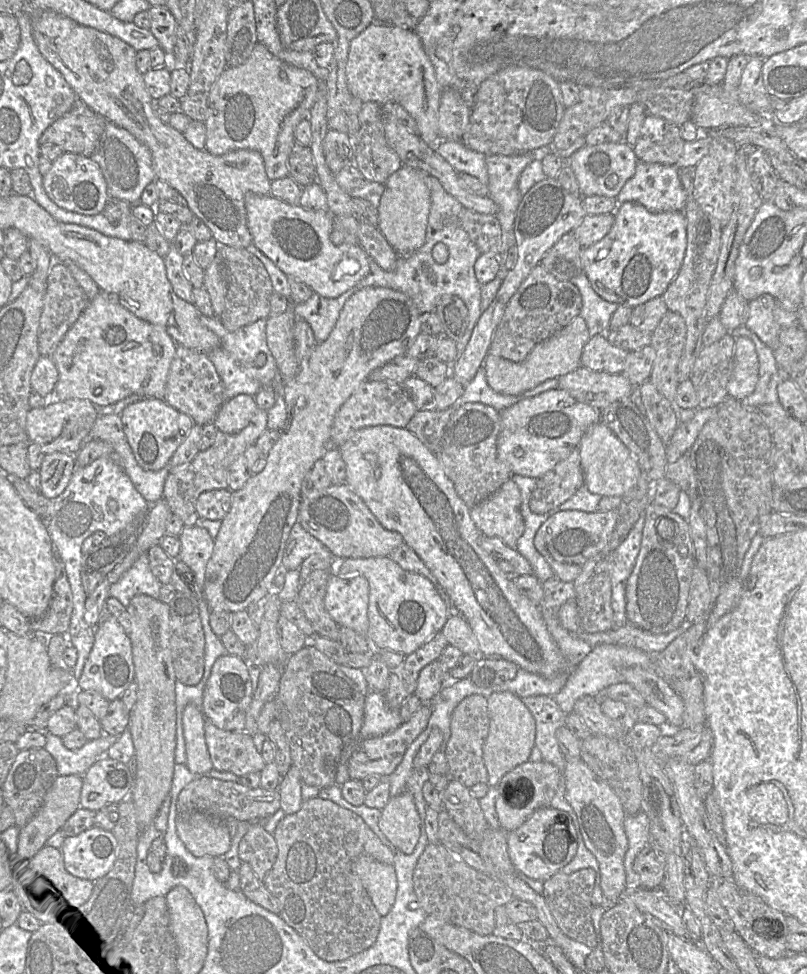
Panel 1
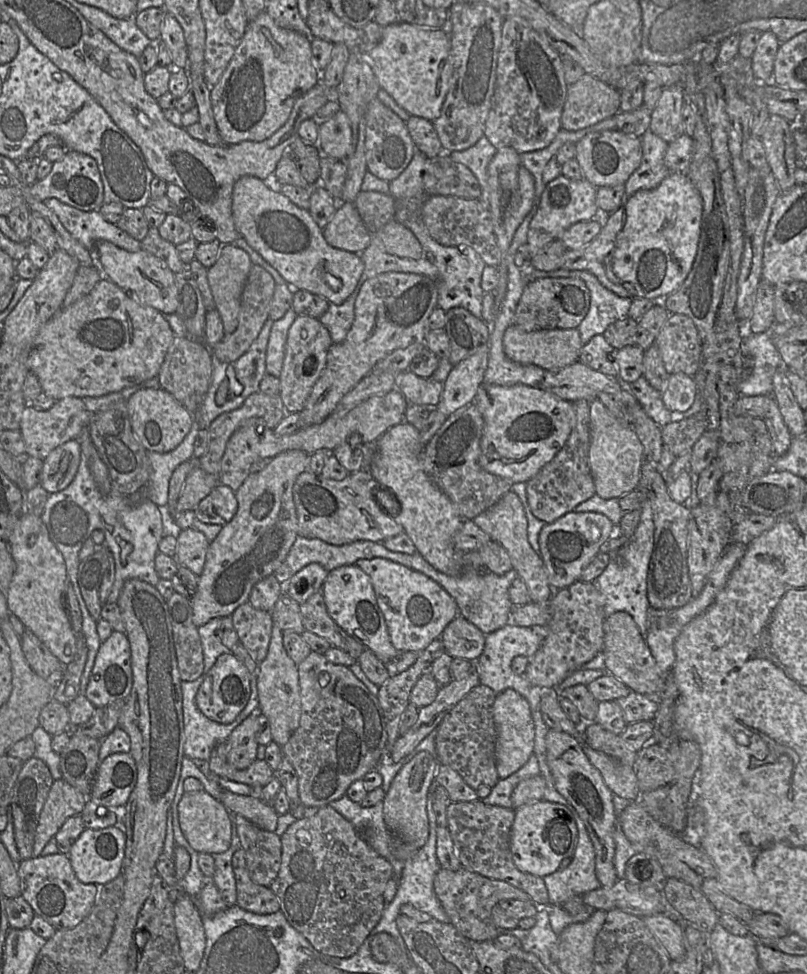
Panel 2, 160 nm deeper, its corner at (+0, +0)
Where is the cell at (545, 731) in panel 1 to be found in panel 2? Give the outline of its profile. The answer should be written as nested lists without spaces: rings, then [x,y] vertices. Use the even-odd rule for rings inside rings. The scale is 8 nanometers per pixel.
[[[507,623],[503,627],[485,635],[484,649],[479,658],[475,661],[475,669],[478,673],[480,683],[491,688],[496,694],[499,694],[505,689],[513,689],[528,701],[535,726],[533,753],[538,760],[540,775],[542,775],[546,781],[543,799],[549,802],[556,802],[566,806],[572,812],[576,823],[575,815],[578,815],[577,811],[574,806],[556,790],[552,774],[547,764],[545,738],[549,727],[544,722],[540,710],[540,701],[543,687],[532,685],[527,680],[524,673],[518,675],[515,674],[511,669],[511,662],[514,657],[525,656],[527,658],[531,658],[539,649],[547,635],[547,626],[534,625],[519,627]]]

